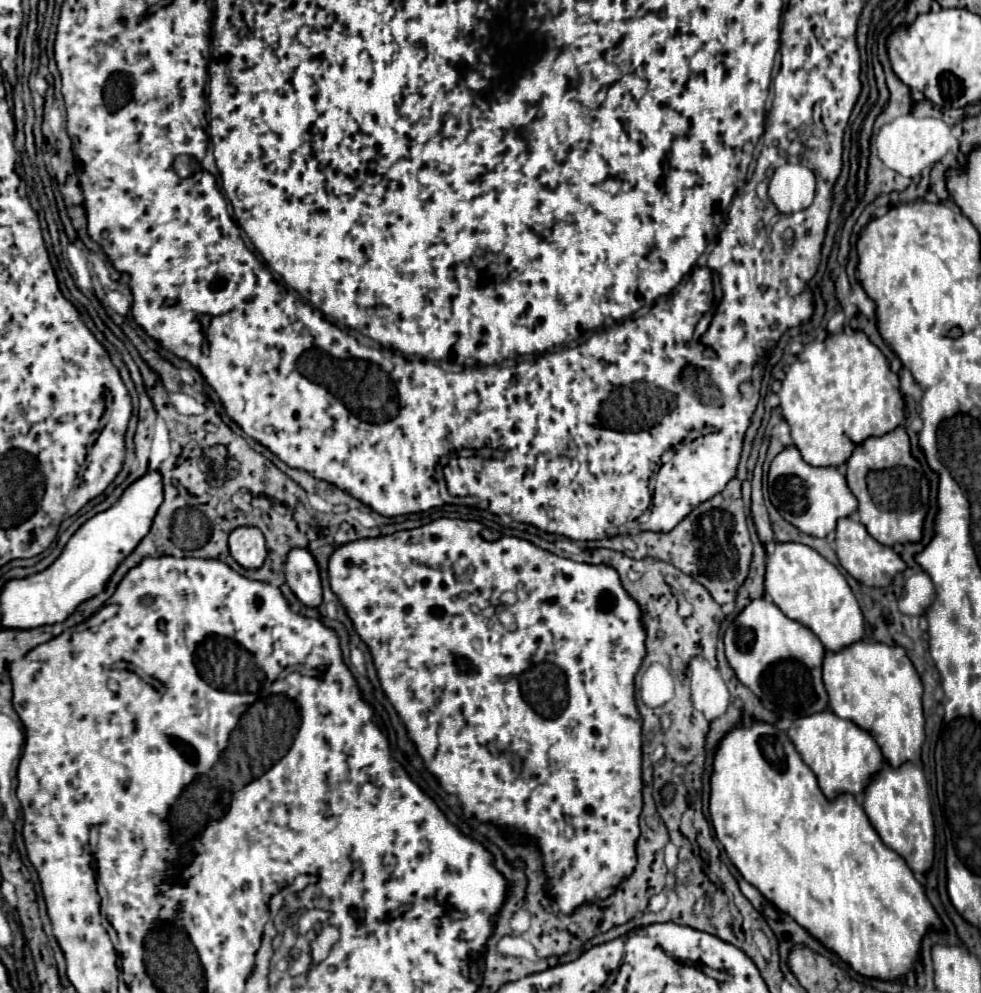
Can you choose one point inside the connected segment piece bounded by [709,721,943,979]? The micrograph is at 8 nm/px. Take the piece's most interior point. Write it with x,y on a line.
766,808

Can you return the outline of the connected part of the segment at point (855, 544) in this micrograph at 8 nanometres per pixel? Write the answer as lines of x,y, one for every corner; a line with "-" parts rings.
843,517
837,521
837,529
835,529
835,553
839,557
841,567
859,583
867,585
867,587
887,587
893,577
897,573
901,573
905,569
905,561
887,545
881,545
879,541
875,541
867,529
851,519
851,517

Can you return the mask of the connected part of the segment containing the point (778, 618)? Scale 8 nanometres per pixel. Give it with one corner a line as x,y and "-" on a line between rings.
765,597
753,599
729,623
723,635
725,655
737,679
749,687
761,703
777,717
797,719
819,713
827,707
827,691
821,681
825,647
803,623
789,619

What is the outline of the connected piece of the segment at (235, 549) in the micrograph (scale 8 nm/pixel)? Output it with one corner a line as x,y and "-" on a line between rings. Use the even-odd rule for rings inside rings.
237,527
229,535
231,557
245,569
259,569
267,557
265,537
257,527

